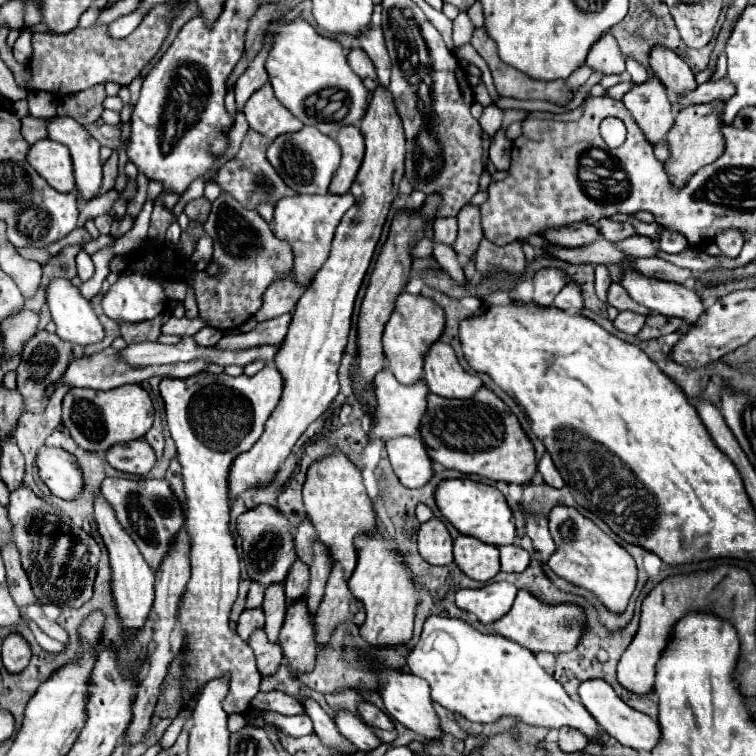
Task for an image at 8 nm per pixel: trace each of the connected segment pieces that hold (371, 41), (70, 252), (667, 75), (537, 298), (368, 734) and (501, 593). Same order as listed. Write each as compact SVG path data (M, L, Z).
M370 26L370 32L366 36L358 38L358 46L372 58L376 74L378 74L378 82L382 88L388 88L390 82L390 58L384 46L384 36L380 26Z
M82 244L76 246L66 246L60 254L56 254L54 258L48 260L48 264L44 266L44 276L42 276L42 288L46 290L52 278L74 278L76 276L76 264L74 258L76 254L82 250Z
M654 48L650 56L650 66L652 66L652 72L660 78L660 82L668 90L674 90L676 94L696 90L698 86L690 66L668 48Z
M542 268L532 276L534 302L538 306L550 306L556 294L568 284L568 276L558 268Z
M336 712L334 722L336 722L340 734L346 736L348 740L352 740L364 752L370 752L382 744L382 740L374 734L374 730L350 712Z
M492 582L478 590L460 590L454 600L460 610L476 614L482 624L492 624L512 608L516 592L510 582Z

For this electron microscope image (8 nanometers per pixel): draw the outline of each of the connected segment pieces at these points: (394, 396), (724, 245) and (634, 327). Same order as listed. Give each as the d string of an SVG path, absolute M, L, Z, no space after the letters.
M382 370L376 374L372 382L372 390L376 394L376 408L370 410L370 430L368 438L396 438L396 436L418 436L418 426L420 418L426 412L426 396L428 396L428 386L424 380L418 380L412 386L400 384L390 370Z
M726 230L726 232L716 236L716 244L718 244L718 248L722 250L724 256L738 258L738 254L742 250L742 244L744 244L744 236L736 230Z
M620 312L612 324L614 324L614 328L618 328L620 332L626 332L626 334L634 334L634 336L636 336L636 334L642 330L644 320L646 320L646 316L642 316L642 314Z

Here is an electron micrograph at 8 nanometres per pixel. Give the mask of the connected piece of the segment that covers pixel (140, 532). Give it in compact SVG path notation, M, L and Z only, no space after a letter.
M104 478L100 486L106 500L114 506L114 512L126 532L132 536L150 568L158 568L170 546L176 540L176 532L184 526L184 508L170 484L162 480L130 480L130 478Z

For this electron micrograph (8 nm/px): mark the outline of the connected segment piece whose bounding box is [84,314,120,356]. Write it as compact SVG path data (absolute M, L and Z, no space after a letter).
M102 314L102 316L100 316L100 322L102 322L102 326L104 326L104 330L106 330L106 336L104 336L104 340L102 340L100 344L86 348L86 350L84 350L84 356L90 356L90 354L96 354L96 352L106 350L106 348L112 346L112 342L120 336L120 328L118 328L118 324L116 324L114 320L110 320L108 316Z

